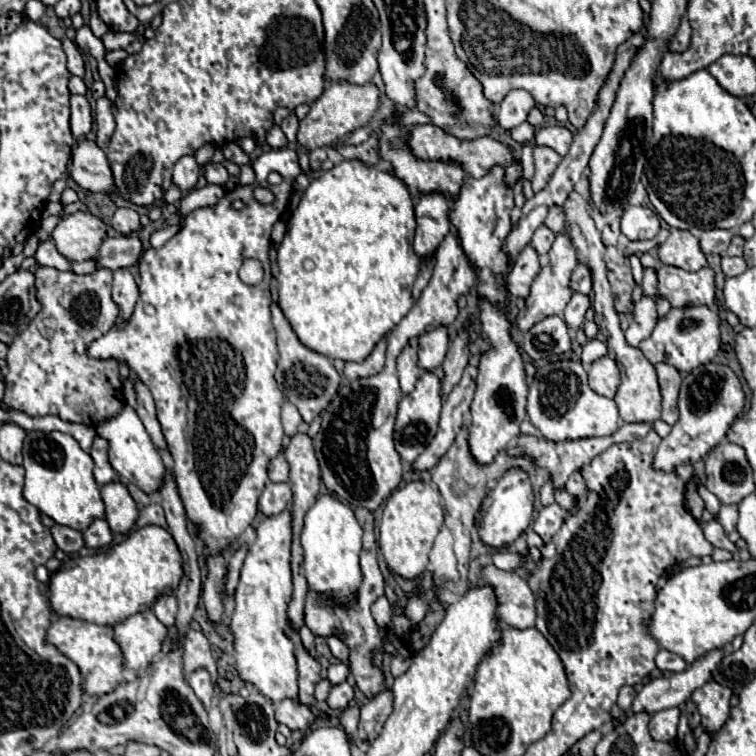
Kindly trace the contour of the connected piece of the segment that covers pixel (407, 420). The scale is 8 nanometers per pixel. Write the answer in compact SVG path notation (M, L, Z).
M423 372L417 380L417 386L413 392L405 394L399 402L399 412L395 420L395 450L399 452L401 460L407 464L413 464L417 456L427 448L431 438L437 434L439 428L439 414L441 414L443 398L441 398L441 372Z

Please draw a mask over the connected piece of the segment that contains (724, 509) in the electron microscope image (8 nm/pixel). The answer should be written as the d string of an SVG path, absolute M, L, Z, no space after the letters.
M721 506L719 510L719 524L725 528L725 532L735 530L735 522L737 522L737 506Z

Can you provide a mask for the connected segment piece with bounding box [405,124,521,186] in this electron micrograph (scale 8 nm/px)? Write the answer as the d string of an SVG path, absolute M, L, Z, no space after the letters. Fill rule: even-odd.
M427 124L427 126L413 126L413 128L407 128L405 130L407 134L407 146L411 148L411 154L419 160L431 160L431 162L455 162L457 166L461 166L469 176L475 176L475 178L481 178L483 174L487 174L487 170L495 164L503 166L507 170L507 184L513 186L515 180L521 176L521 164L515 164L511 152L505 148L505 144L493 140L493 138L477 138L477 140L471 140L471 142L465 142L465 140L459 140L455 138L453 134L447 134L445 130L441 130L439 126L435 124Z

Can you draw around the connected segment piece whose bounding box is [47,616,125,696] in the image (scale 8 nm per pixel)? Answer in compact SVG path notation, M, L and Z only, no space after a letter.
M59 616L51 628L47 630L47 642L53 644L59 652L63 652L67 658L71 658L79 670L85 676L85 692L93 696L107 694L115 690L123 680L123 654L119 650L119 644L113 640L113 628L111 626L101 626L101 624L91 624L85 620L75 620L67 616Z

